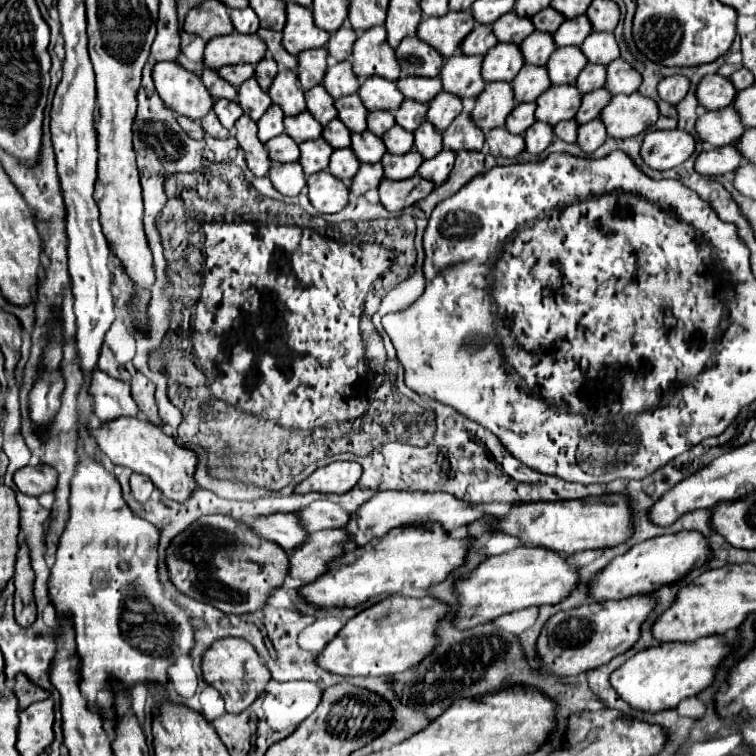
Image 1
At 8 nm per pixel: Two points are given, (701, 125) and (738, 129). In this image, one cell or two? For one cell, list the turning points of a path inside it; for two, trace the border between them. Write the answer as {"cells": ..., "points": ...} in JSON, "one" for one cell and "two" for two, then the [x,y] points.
{"cells":"one","points":[[730,133]]}

